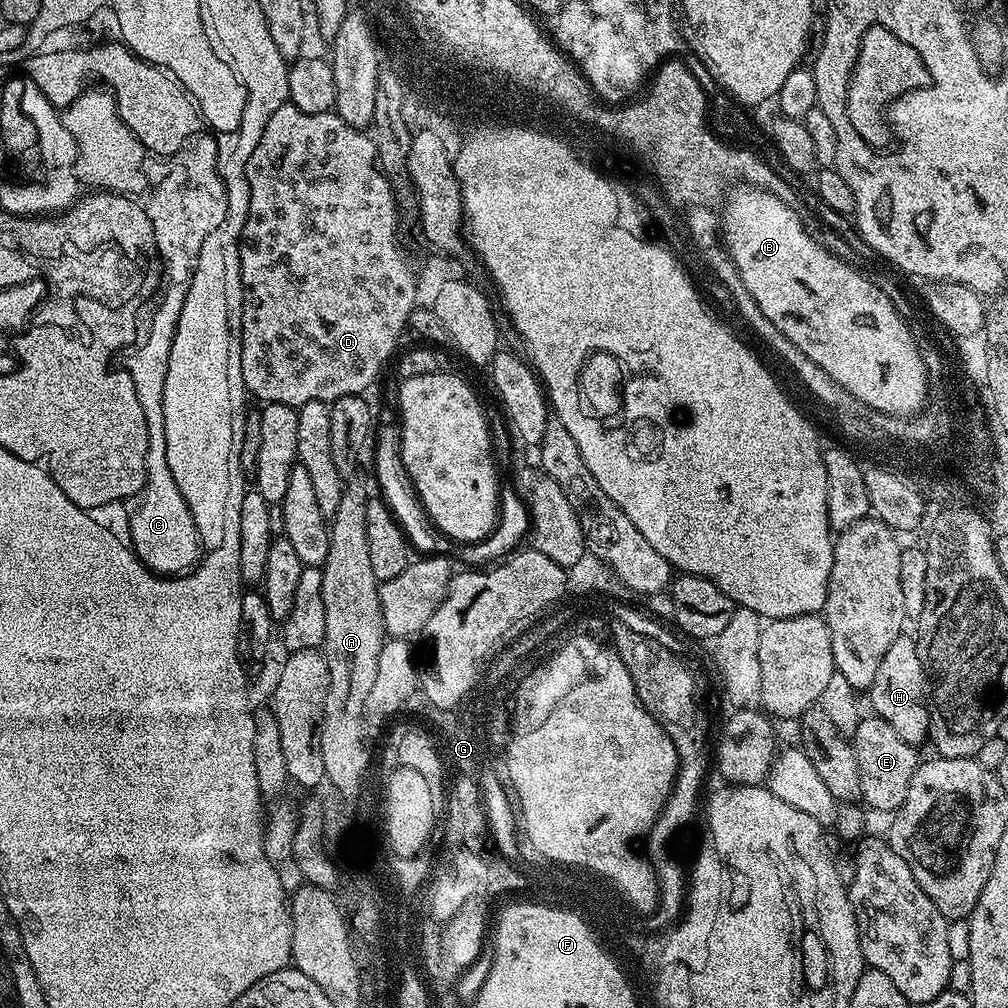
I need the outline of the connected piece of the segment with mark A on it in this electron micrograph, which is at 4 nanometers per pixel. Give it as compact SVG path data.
M352 478L345 483L342 502L338 502L338 510L330 517L330 554L326 554L326 562L322 566L322 606L326 610L326 634L322 651L328 663L331 696L326 696L324 707L327 723L320 724L324 727L324 731L320 733L320 749L322 766L328 764L328 772L332 772L330 780L336 780L336 784L340 784L344 792L362 792L365 787L364 775L368 772L370 749L360 721L360 709L368 689L374 687L374 678L378 675L378 654L382 654L386 639L380 584L374 578L374 569L370 566L370 542L366 542L366 506L370 493L358 481L359 479Z

